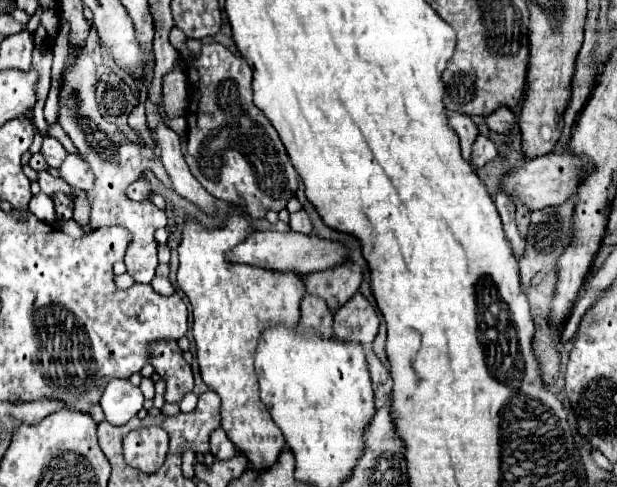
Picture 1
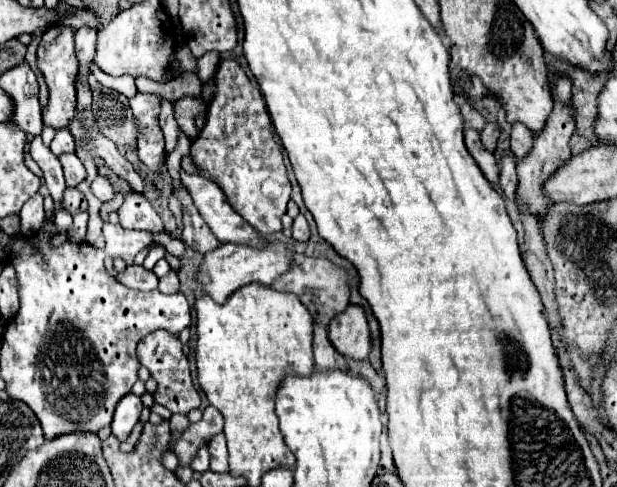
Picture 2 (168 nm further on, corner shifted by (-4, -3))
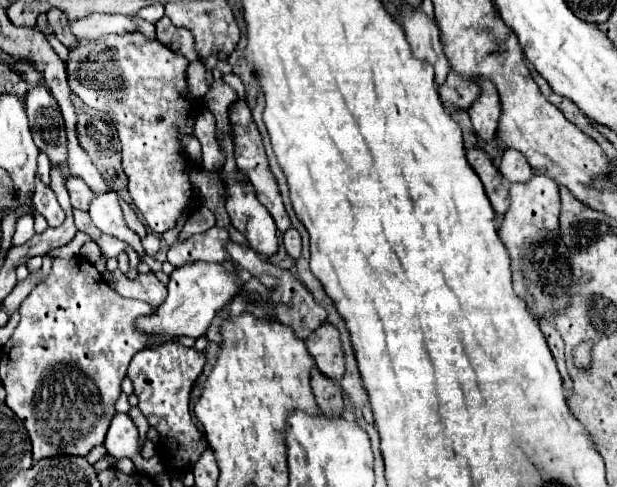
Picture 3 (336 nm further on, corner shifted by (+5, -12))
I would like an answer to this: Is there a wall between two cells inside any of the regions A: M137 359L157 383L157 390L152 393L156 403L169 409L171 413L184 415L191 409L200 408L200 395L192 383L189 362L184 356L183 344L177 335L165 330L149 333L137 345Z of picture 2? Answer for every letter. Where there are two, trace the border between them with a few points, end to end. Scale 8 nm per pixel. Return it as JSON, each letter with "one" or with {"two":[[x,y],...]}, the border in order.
{"A":"one"}

